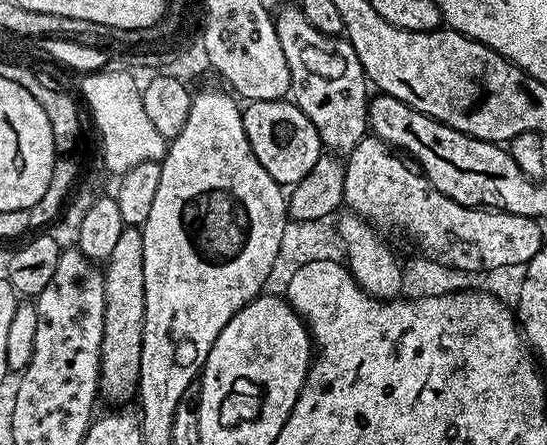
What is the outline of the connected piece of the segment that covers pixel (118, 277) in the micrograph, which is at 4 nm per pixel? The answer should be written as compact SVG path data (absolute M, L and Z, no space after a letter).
M125 226L119 233L119 242L111 248L111 257L104 260L105 309L103 313L103 345L101 346L101 386L99 395L102 400L113 405L125 405L137 393L139 381L139 361L143 345L143 317L145 316L145 290L143 289L143 237L141 227Z

